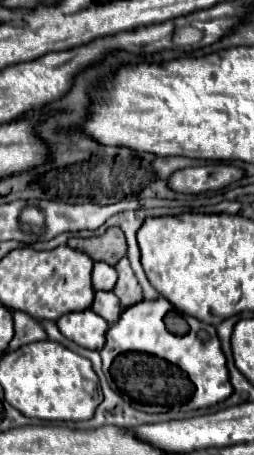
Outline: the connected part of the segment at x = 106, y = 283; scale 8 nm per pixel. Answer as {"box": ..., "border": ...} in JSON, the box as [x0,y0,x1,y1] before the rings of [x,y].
{"box":[93,262,117,290],"border":[[[105,262],[93,264],[93,288],[95,290],[113,290],[115,282],[117,282],[117,272],[113,266]]]}

